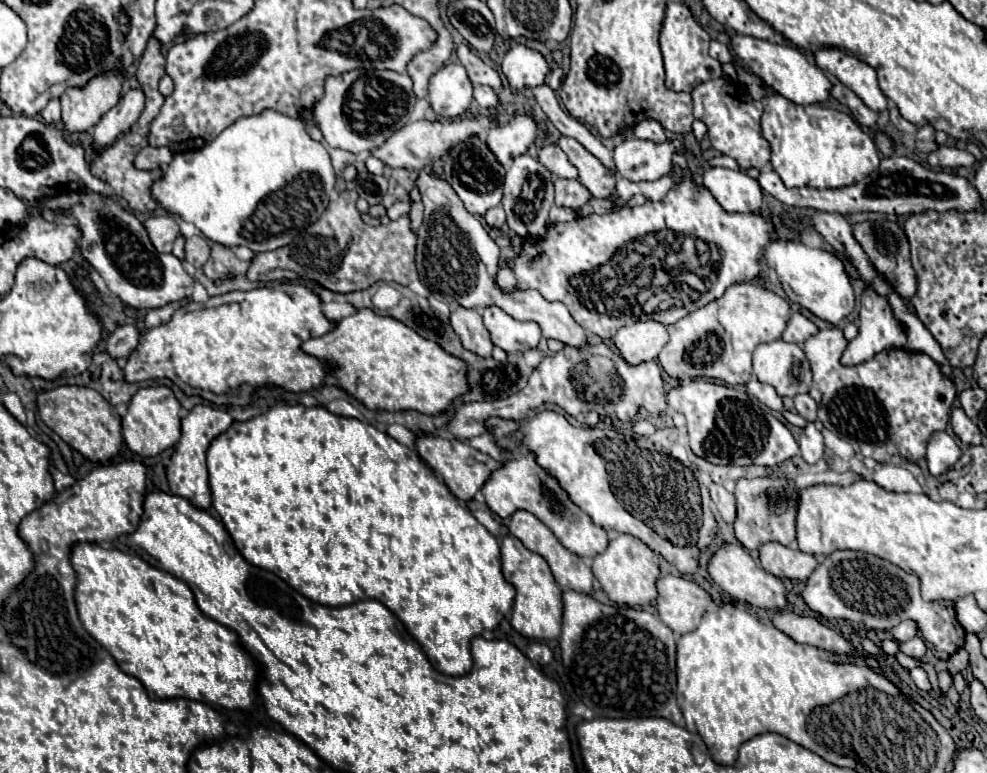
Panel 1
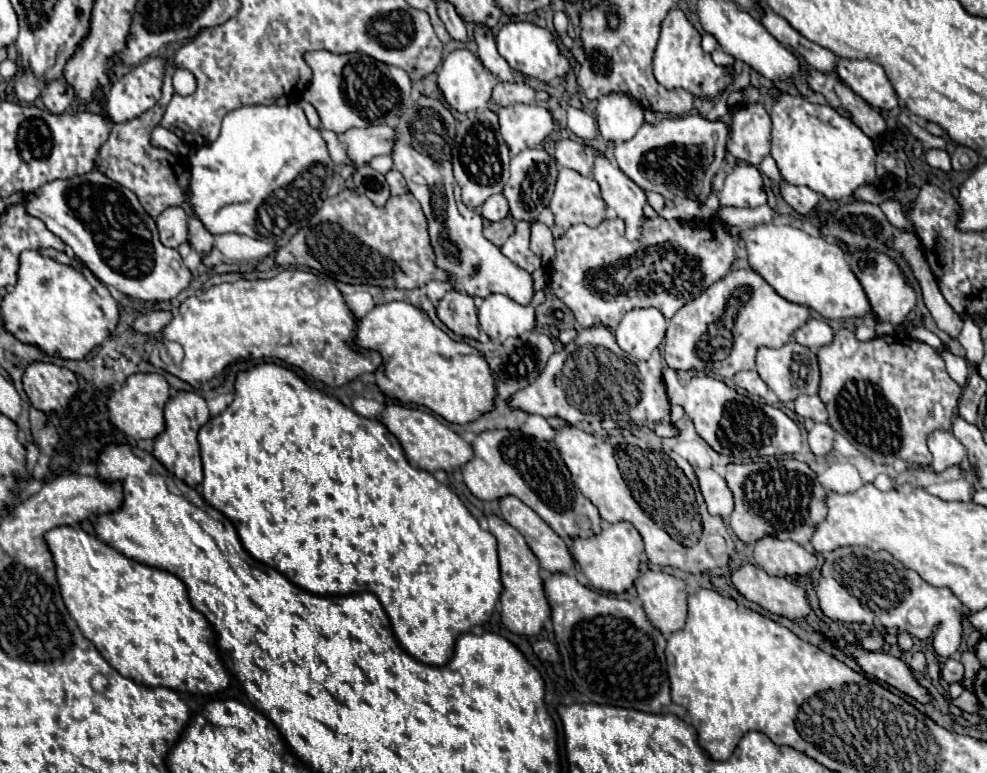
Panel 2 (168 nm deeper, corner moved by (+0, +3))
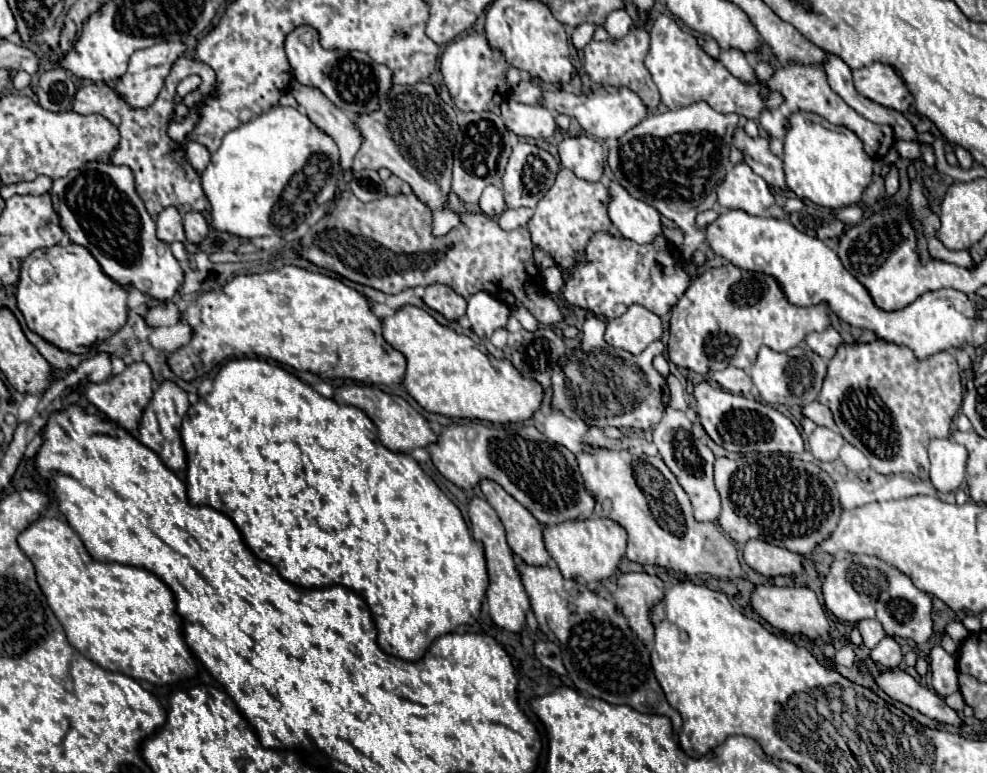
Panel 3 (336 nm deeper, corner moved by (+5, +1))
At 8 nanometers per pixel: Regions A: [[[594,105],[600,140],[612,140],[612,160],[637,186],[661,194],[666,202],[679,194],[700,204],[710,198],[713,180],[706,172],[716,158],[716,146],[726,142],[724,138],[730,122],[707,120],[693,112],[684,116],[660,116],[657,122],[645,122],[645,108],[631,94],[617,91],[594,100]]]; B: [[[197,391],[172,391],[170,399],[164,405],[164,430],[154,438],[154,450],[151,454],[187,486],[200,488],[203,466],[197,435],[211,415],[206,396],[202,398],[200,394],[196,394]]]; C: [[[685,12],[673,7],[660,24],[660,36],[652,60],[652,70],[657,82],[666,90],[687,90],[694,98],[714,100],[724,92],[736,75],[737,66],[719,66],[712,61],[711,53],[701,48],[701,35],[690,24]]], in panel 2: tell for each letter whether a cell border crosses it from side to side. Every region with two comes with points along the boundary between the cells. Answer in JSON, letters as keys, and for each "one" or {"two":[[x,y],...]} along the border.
{"A":{"two":[[644,121],[634,135],[613,144]]},"B":"one","C":"one"}

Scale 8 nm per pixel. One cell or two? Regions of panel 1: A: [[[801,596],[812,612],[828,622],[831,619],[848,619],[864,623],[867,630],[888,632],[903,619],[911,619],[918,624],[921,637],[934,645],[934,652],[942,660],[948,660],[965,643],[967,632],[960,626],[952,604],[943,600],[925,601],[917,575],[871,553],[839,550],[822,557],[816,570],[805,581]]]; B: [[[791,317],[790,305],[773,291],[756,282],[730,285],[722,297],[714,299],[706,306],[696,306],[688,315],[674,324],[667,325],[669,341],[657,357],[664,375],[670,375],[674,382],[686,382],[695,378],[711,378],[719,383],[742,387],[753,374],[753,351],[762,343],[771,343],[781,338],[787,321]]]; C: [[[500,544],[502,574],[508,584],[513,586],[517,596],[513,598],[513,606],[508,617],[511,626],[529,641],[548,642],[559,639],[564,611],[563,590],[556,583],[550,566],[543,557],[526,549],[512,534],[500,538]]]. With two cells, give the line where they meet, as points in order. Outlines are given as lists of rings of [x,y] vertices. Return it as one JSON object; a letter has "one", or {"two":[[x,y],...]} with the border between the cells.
{"A":"one","B":"one","C":"one"}

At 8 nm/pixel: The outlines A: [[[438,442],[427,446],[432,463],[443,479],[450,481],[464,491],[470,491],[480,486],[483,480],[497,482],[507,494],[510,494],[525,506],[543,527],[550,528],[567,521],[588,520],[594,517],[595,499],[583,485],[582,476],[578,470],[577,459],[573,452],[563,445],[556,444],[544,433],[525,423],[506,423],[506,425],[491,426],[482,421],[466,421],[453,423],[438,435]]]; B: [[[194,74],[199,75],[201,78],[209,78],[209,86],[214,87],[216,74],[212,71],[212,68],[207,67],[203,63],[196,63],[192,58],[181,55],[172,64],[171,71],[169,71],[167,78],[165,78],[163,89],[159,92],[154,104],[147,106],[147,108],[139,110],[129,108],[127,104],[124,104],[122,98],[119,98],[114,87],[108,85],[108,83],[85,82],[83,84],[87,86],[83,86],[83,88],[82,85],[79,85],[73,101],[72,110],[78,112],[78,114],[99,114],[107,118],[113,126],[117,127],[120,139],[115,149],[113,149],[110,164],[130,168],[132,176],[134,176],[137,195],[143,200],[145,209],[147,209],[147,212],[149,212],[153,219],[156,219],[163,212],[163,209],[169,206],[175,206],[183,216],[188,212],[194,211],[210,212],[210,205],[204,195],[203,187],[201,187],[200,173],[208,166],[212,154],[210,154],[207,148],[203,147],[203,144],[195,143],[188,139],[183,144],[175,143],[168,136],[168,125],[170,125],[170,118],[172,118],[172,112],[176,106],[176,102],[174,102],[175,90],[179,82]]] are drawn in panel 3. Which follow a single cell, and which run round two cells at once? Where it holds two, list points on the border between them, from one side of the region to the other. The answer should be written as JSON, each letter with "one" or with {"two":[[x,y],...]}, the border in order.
{"A":"one","B":{"two":[[183,144],[186,159],[199,173]]}}

